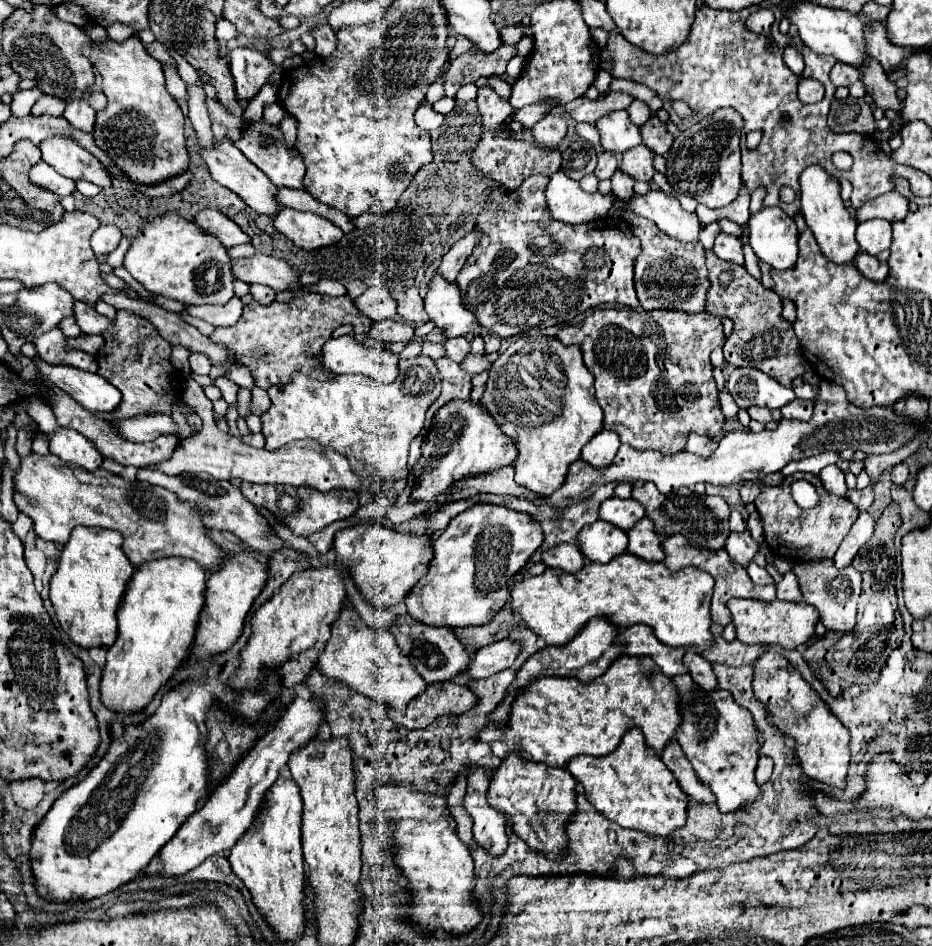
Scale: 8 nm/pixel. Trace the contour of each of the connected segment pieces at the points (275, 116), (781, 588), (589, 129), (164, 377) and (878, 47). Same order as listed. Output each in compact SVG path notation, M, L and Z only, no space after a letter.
M276 102L264 107L263 118L268 123L274 123L274 125L279 125L286 114L285 109Z
M792 571L782 575L782 579L776 585L776 589L778 589L778 599L784 599L784 601L802 601L802 593L800 593L800 587L796 585L796 575Z
M575 123L575 130L579 136L591 145L600 143L600 136L595 125L589 123Z
M118 311L116 321L110 331L104 333L104 347L96 355L98 375L110 381L122 393L122 403L116 411L108 413L108 421L122 421L136 415L150 413L170 413L172 403L180 397L180 381L178 371L170 363L172 345L156 333L156 327L134 313Z
M880 21L868 23L868 41L866 41L866 49L868 55L878 59L880 65L886 69L886 73L890 73L890 69L894 65L900 65L900 61L906 57L906 49L894 45L892 41L888 41L888 31L886 25Z

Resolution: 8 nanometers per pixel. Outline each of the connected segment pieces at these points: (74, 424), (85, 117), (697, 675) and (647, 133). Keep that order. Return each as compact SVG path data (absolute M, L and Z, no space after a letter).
M50 387L48 405L52 407L52 411L54 411L60 427L70 427L70 429L78 431L80 435L84 435L88 441L92 441L96 445L96 449L102 453L102 457L114 459L116 463L120 463L124 467L128 467L128 465L148 467L148 465L156 465L160 461L166 461L168 457L172 457L172 453L174 453L176 445L178 445L178 437L174 437L174 435L162 435L156 441L148 441L148 443L132 443L132 441L120 437L118 429L112 423L108 423L108 421L104 421L104 419L88 413L72 397L68 397L64 391L60 391L56 387Z
M80 97L76 101L70 101L66 105L66 111L64 111L64 117L76 127L76 129L82 129L82 131L92 131L94 127L94 119L96 119L96 111L92 109L92 105L88 103L86 97Z
M688 649L684 655L684 665L688 667L690 675L702 689L706 689L706 691L716 689L716 675L712 673L712 663L708 659L704 659L700 653L694 653L692 649Z
M652 115L640 127L640 135L642 135L642 143L648 145L658 155L664 155L672 147L672 135L666 131L664 123L656 115Z

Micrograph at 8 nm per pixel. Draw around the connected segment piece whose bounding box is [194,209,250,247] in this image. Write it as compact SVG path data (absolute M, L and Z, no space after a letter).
M216 209L200 211L194 217L194 223L200 229L204 229L206 233L218 237L224 247L232 247L232 245L240 245L240 243L248 243L250 241L250 237L234 221L230 221L226 215L222 215Z

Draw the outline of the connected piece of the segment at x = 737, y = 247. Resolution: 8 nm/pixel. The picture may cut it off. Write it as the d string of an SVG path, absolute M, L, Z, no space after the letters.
M718 233L718 235L716 235L716 241L714 241L712 251L714 251L720 259L726 259L726 261L732 261L732 263L738 263L738 265L742 265L742 263L744 263L742 243L740 243L740 239L738 239L738 237L734 237L734 235Z

